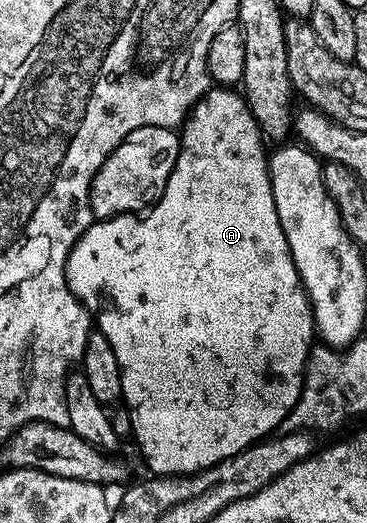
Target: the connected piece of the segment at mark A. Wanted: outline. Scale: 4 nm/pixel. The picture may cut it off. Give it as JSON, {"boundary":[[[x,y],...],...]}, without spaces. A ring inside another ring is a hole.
{"boundary":[[[233,88],[206,90],[180,127],[179,141],[181,151],[177,153],[177,166],[167,180],[165,191],[149,207],[147,213],[141,217],[117,214],[113,218],[94,221],[71,248],[65,265],[69,291],[82,302],[96,329],[107,336],[111,348],[115,348],[115,360],[119,360],[119,372],[123,380],[123,406],[130,412],[133,429],[131,438],[133,442],[137,441],[146,464],[157,476],[198,474],[200,470],[211,468],[249,446],[254,446],[256,442],[268,439],[295,408],[304,384],[309,350],[315,345],[313,305],[309,302],[309,296],[295,268],[287,236],[283,236],[279,212],[275,212],[275,196],[271,192],[269,160],[264,146],[266,143],[263,141],[261,127],[257,125],[257,118],[249,110],[244,97]]]}

